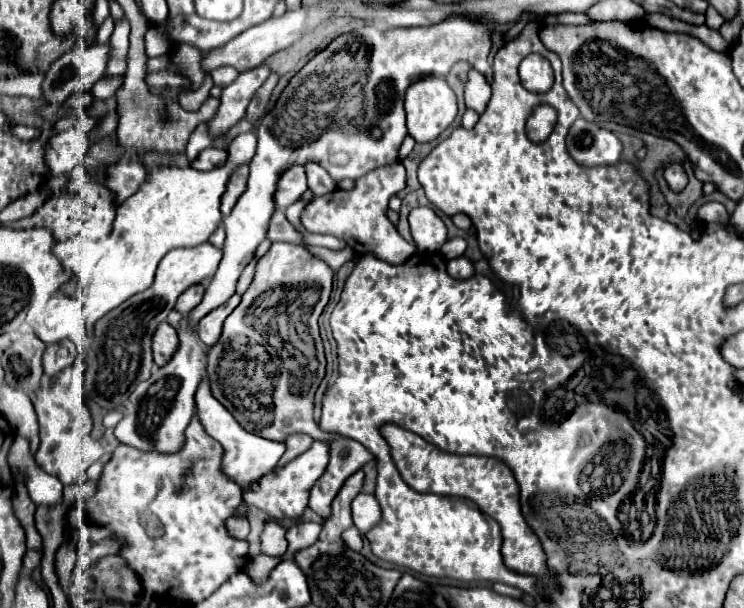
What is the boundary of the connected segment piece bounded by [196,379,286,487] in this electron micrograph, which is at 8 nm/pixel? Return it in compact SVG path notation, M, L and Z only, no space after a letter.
M204 379L196 391L196 409L198 409L198 417L200 417L200 423L204 425L206 433L212 435L224 447L224 473L230 479L234 479L240 487L246 487L248 483L260 479L260 475L266 475L268 471L272 471L286 451L284 443L270 441L270 439L258 437L258 435L242 429L240 423L226 411L226 407L212 397L208 379Z

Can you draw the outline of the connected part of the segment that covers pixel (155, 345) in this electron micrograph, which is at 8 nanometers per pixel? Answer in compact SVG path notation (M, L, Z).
M160 323L154 337L152 337L152 355L154 355L154 363L156 365L164 365L168 363L168 357L172 357L172 353L178 347L178 337L176 337L176 329L170 327L168 323Z

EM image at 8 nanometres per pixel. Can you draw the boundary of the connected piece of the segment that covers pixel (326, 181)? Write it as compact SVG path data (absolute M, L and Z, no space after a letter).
M306 163L304 169L306 169L308 189L312 193L318 195L318 193L336 189L336 181L318 163Z

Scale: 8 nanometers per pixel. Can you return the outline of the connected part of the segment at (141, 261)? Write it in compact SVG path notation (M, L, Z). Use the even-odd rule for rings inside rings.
M252 131L240 133L232 143L230 143L232 151L230 151L230 159L224 163L224 167L218 167L214 171L206 171L200 173L192 167L176 167L176 165L156 165L152 169L148 169L146 179L142 183L142 187L138 189L136 195L128 197L116 211L116 219L114 219L114 227L112 233L108 237L108 255L104 257L98 275L94 277L94 281L88 287L78 287L74 297L86 305L88 309L88 329L92 331L92 323L96 319L100 319L100 315L108 313L112 307L118 307L124 299L148 289L154 281L154 273L158 263L162 261L162 257L176 247L196 247L202 245L204 241L208 241L208 237L216 231L216 227L222 221L220 215L220 197L226 189L226 181L228 175L232 171L232 167L240 165L240 163L248 163L252 159L252 155L256 153L256 135Z

